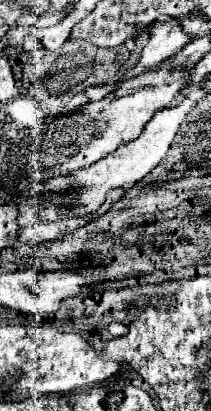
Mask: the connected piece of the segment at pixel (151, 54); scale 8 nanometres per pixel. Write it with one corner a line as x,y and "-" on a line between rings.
171,18
169,22
155,22
149,28
149,36
149,44
143,48
139,58
139,64
145,68
157,66
193,40
191,34
183,32
181,20
177,18

